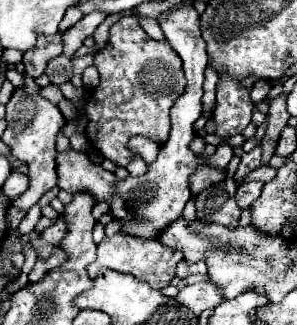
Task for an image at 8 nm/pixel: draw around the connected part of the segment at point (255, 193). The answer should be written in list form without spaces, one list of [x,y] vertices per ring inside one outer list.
[[[253,180],[249,184],[241,184],[237,188],[237,204],[241,208],[249,208],[261,196],[261,188],[263,188],[263,182],[259,182],[259,180]]]

